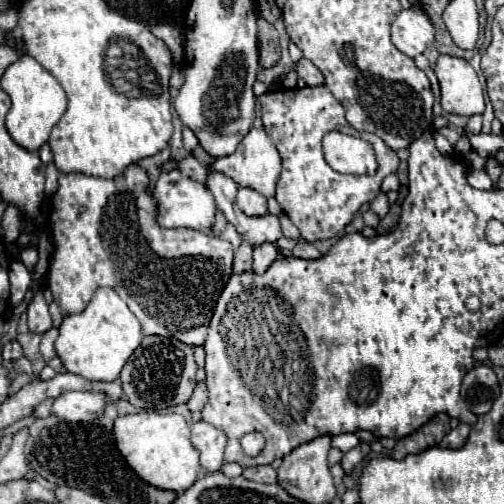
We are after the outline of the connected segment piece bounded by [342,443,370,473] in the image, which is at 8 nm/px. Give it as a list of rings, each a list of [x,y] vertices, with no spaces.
[[[360,443],[358,447],[354,447],[354,449],[350,449],[348,453],[344,453],[344,457],[342,457],[342,467],[344,467],[344,471],[346,471],[346,473],[352,471],[354,465],[358,465],[368,453],[370,453],[368,443]]]

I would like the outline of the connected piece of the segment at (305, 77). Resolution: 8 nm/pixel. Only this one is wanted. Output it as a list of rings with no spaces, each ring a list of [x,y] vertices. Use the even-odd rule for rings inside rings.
[[[300,59],[296,63],[296,73],[298,77],[308,85],[308,87],[318,87],[324,85],[324,75],[318,71],[318,67],[312,65],[312,61],[308,59]]]

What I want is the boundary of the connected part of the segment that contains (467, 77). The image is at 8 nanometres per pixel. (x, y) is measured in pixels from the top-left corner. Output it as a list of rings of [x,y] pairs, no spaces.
[[[440,55],[436,61],[436,77],[442,89],[442,109],[456,115],[484,113],[484,95],[476,71],[468,61]]]

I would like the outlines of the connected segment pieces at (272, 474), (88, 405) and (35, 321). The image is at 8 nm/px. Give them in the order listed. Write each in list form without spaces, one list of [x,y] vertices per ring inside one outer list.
[[[258,465],[258,467],[248,467],[242,473],[246,479],[250,481],[258,481],[258,483],[276,483],[276,471],[272,469],[272,465]]]
[[[68,391],[54,401],[52,413],[68,423],[90,423],[106,407],[106,395],[96,391]]]
[[[36,291],[32,301],[28,303],[28,327],[32,333],[46,333],[52,327],[52,317],[48,313],[48,303],[42,291]]]

